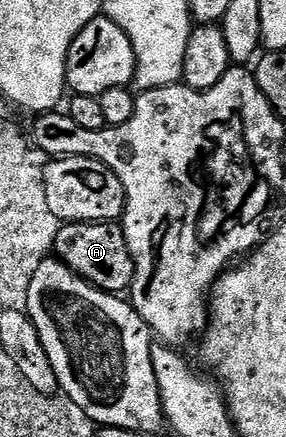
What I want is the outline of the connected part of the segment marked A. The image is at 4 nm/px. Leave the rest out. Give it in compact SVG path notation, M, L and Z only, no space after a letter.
M62 223L53 243L53 252L75 274L79 274L88 284L101 288L104 292L121 294L133 287L135 262L125 241L125 229L120 223L66 224Z

